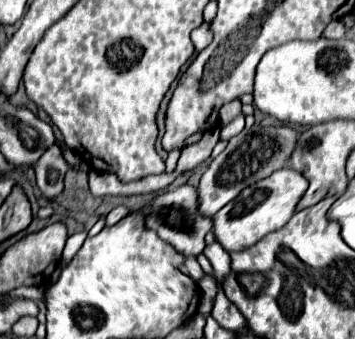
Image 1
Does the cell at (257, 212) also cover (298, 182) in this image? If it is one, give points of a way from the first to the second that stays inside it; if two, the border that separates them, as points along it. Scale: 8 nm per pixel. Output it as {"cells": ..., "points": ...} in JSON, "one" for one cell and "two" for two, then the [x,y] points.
{"cells":"one","points":[[280,199]]}

